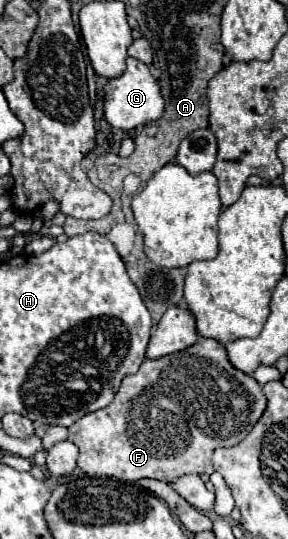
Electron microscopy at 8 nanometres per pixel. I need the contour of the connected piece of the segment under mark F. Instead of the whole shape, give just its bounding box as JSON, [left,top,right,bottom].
[69,337,265,483]

